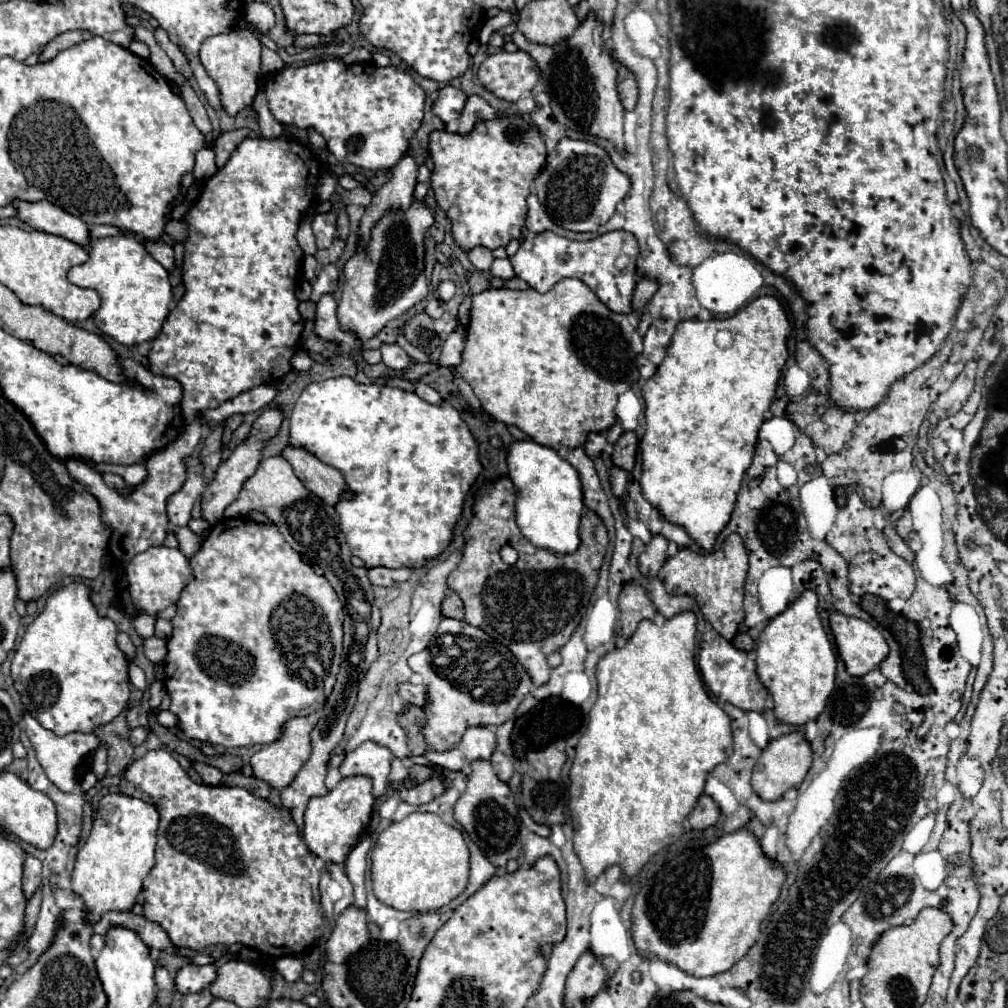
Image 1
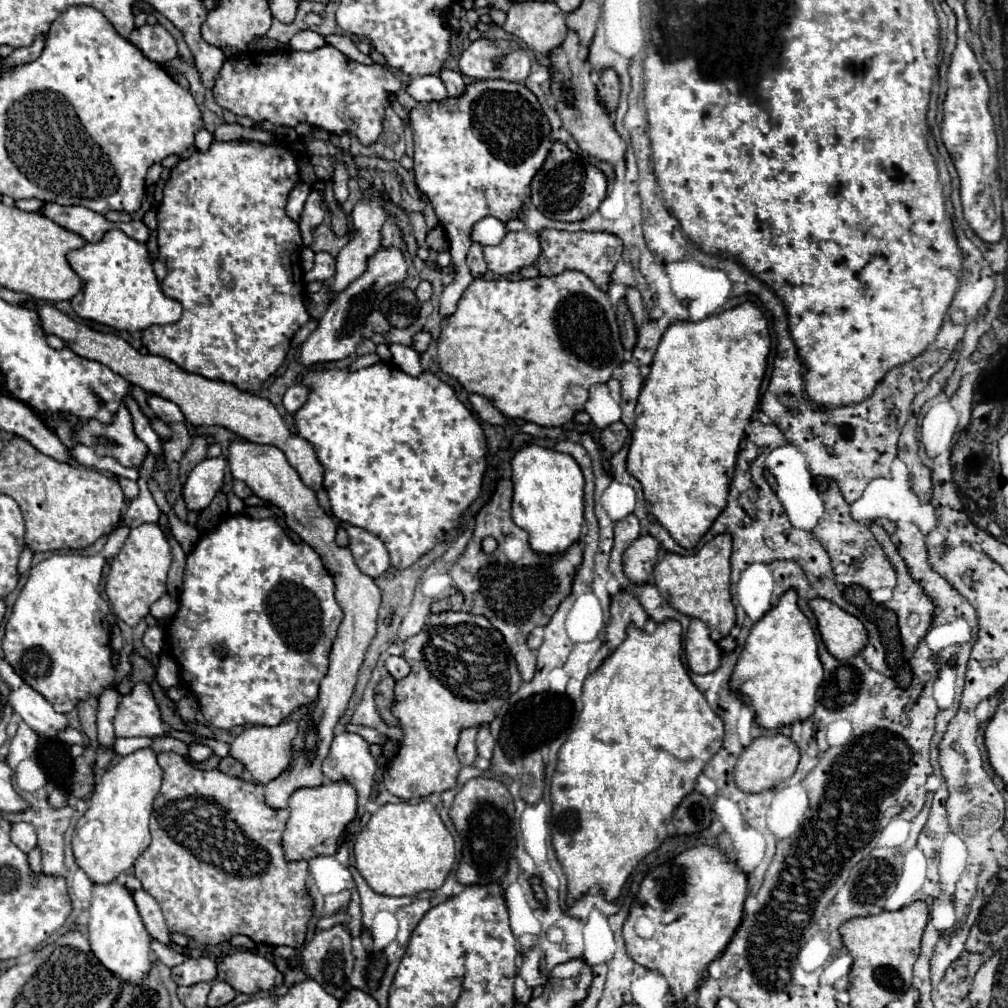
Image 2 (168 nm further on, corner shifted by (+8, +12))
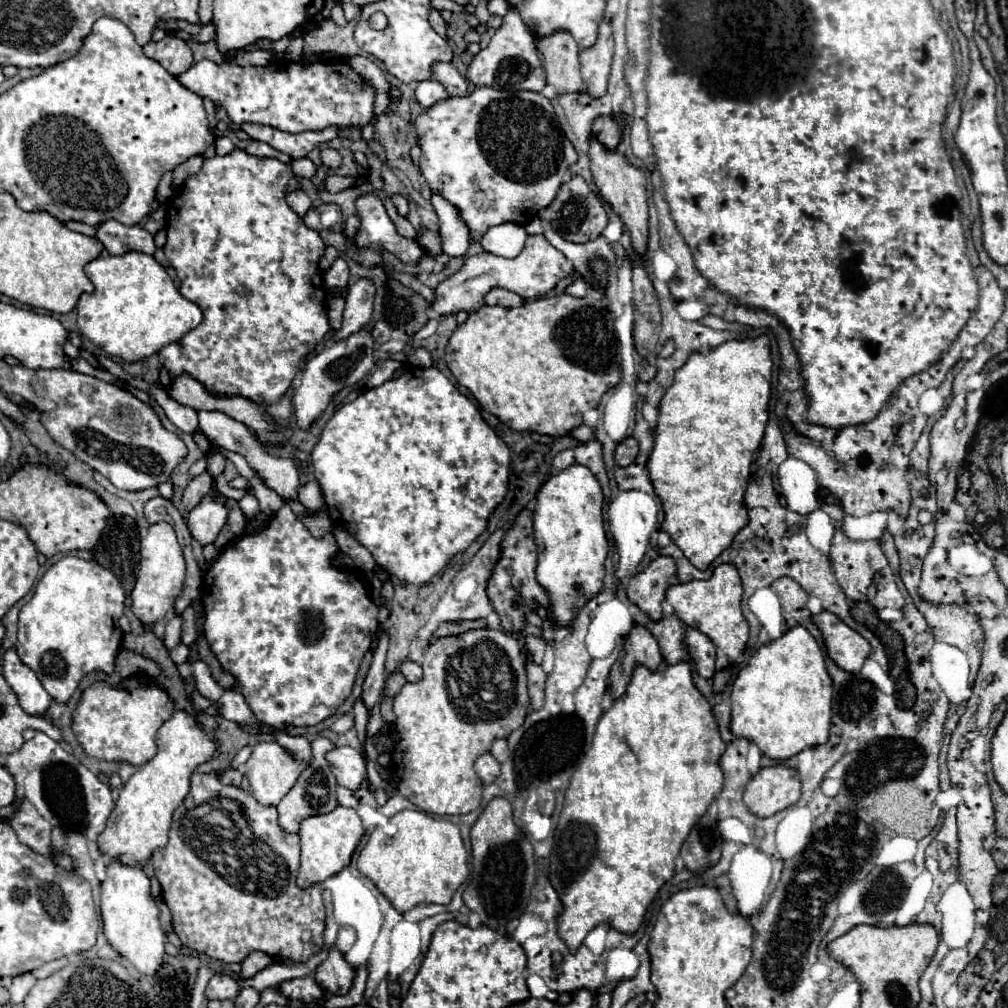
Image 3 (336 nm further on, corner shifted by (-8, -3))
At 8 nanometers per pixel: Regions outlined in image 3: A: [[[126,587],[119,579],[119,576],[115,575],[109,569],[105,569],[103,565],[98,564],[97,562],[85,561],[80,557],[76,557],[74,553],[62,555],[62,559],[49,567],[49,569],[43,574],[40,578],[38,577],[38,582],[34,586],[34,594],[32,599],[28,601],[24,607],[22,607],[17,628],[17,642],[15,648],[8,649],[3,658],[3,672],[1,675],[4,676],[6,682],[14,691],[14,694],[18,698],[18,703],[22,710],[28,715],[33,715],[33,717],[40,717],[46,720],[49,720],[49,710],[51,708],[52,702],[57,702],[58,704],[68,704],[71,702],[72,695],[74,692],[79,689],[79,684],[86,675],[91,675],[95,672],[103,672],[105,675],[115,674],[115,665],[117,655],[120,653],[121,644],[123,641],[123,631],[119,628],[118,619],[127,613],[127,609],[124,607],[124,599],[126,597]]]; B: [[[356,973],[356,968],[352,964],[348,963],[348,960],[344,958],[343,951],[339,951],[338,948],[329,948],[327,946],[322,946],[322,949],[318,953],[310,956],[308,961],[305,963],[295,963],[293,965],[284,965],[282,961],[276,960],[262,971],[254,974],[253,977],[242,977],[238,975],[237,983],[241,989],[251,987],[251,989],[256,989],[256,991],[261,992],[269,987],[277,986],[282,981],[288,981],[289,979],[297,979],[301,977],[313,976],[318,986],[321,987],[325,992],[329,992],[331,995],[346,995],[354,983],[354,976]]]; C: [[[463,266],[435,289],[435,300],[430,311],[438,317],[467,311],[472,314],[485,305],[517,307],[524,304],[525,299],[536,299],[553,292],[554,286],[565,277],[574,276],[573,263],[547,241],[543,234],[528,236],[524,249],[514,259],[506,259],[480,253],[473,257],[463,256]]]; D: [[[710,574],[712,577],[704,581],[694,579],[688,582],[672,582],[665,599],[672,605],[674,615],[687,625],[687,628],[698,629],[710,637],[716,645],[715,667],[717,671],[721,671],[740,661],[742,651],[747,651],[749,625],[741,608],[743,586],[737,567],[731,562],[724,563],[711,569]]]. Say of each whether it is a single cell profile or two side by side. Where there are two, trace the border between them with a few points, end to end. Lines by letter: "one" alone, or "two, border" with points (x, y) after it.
A: two, border (15, 648), (17, 656), (35, 674), (41, 686), (53, 701)
B: two, border (331, 948), (320, 962), (311, 974)
C: two, border (524, 299), (512, 290), (502, 286), (494, 286), (483, 297), (483, 303)
D: one

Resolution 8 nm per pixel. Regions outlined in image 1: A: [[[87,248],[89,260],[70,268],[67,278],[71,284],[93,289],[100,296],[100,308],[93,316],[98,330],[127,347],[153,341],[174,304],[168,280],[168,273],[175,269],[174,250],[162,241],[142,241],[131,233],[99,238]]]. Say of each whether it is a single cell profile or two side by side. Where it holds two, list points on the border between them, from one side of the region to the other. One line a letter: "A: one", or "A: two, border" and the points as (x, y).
A: two, border (143, 241), (145, 249), (168, 272)

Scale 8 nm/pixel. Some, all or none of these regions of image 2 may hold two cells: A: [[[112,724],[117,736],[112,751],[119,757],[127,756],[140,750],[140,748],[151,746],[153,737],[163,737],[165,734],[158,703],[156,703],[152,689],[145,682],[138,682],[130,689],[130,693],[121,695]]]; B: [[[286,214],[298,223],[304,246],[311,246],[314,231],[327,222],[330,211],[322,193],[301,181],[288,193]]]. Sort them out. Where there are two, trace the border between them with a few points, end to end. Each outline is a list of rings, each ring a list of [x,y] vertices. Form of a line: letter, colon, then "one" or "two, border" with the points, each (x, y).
A: two, border (117, 737), (137, 735), (152, 737)
B: two, border (311, 189), (303, 203), (298, 222)

